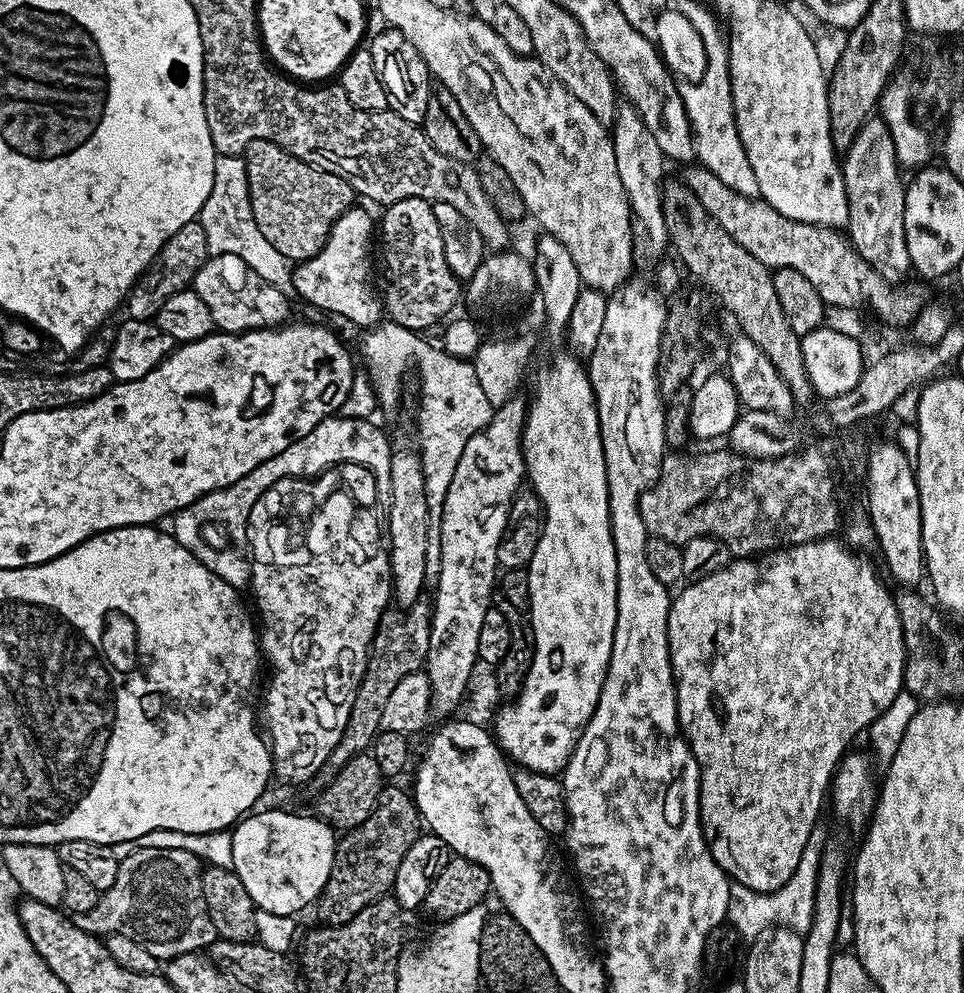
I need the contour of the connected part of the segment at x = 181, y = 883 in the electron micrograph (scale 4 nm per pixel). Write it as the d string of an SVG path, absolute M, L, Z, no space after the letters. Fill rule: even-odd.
M140 848L134 854L120 860L118 878L114 878L114 886L100 893L100 901L94 910L86 910L86 914L72 916L74 926L78 930L86 930L86 934L107 938L118 935L134 938L134 942L144 944L150 954L154 954L157 962L173 960L187 952L199 953L211 949L218 937L214 930L214 922L210 922L210 914L206 910L206 898L202 894L202 861L190 850L162 850L161 848Z

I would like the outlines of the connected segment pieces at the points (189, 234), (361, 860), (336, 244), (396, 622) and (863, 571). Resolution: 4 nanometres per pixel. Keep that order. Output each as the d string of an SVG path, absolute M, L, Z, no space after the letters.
M199 219L191 220L164 243L160 253L152 259L150 266L136 280L136 285L128 292L127 315L133 320L152 320L162 309L162 304L168 296L187 289L191 285L198 270L208 261L209 255L203 226Z
M385 787L370 818L339 837L330 878L314 904L320 915L319 923L324 926L345 924L375 900L389 895L394 878L398 878L398 865L421 832L422 817L416 810L415 799L400 788Z
M353 206L338 218L338 222L330 230L322 250L314 254L314 258L305 260L295 265L293 274L293 286L295 295L301 296L308 304L329 312L332 316L341 316L352 324L357 324L360 330L376 327L386 316L386 307L378 288L372 285L372 240L374 244L374 216L364 208Z
M427 603L413 604L403 616L395 610L385 615L381 625L376 630L376 637L368 654L368 669L364 671L362 682L356 691L354 706L350 710L350 718L346 722L346 730L342 730L342 738L338 746L330 754L327 767L339 770L350 762L350 758L365 755L375 745L380 735L382 710L389 701L390 694L397 688L398 682L412 672L419 672L425 667L428 658L428 643L432 628L432 613Z
M825 538L815 540L809 544L795 544L792 548L781 548L774 552L761 555L759 558L736 558L718 574L710 574L710 578L702 578L685 583L679 589L680 593L675 593L670 614L668 615L668 649L672 659L672 673L676 679L676 701L678 702L678 718L680 719L680 731L684 733L684 739L688 742L688 747L692 749L694 758L700 767L700 824L704 827L704 839L708 841L708 849L712 852L714 862L733 881L741 883L742 886L748 886L752 891L770 892L776 891L784 883L790 881L790 876L797 869L799 860L802 858L802 852L806 848L807 839L810 832L814 829L816 820L821 819L822 812L820 807L825 807L826 797L830 792L830 785L840 761L849 751L852 739L856 735L863 733L872 727L872 723L887 710L890 702L898 698L898 694L904 688L904 635L902 634L902 622L896 609L896 596L888 593L886 585L880 581L880 576L876 573L876 568L868 560L863 560L863 555L853 554L839 539Z

